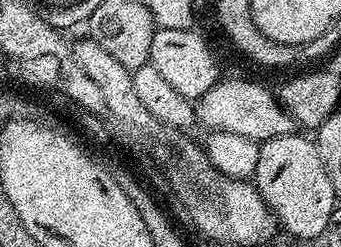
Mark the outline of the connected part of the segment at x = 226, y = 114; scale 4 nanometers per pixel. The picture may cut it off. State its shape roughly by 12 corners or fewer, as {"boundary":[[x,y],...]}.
{"boundary":[[241,77],[196,98],[206,130],[258,143],[295,129],[278,94]]}

